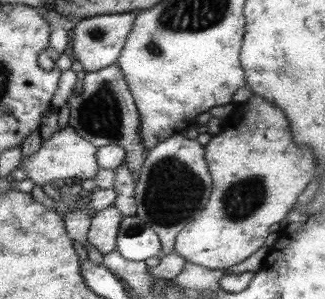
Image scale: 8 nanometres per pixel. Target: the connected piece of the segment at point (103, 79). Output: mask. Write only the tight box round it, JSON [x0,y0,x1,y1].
[68,64,147,179]

